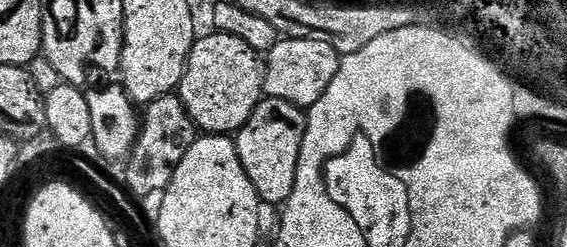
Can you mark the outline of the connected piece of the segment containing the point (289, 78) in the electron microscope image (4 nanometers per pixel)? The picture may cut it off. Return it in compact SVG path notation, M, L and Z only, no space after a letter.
M282 37L267 51L263 62L264 93L270 98L287 100L287 104L302 108L313 106L325 95L331 80L335 80L335 72L341 67L341 59L342 55L331 48L331 44L322 44L319 40Z

